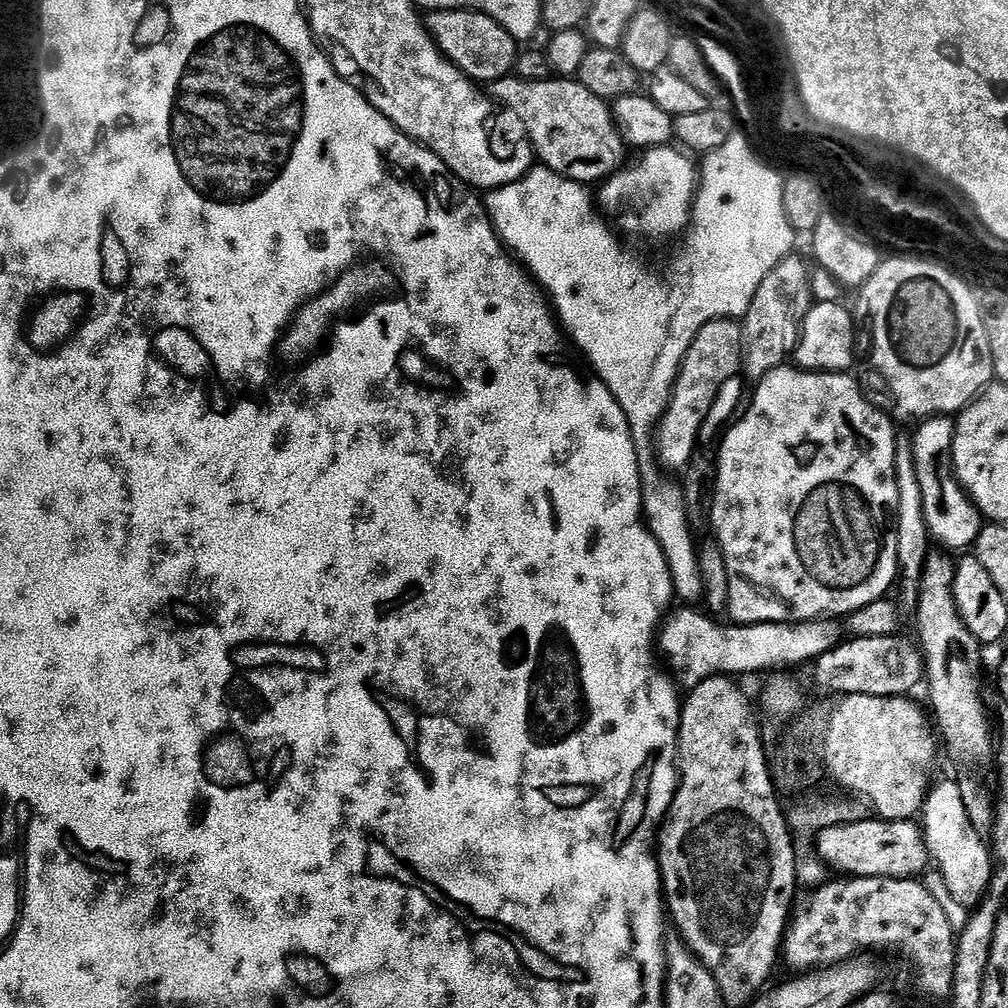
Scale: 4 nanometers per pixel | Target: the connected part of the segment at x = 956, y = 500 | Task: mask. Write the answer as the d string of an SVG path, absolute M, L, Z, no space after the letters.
M934 416L919 425L912 436L914 470L918 476L918 486L922 492L922 510L929 537L941 544L941 549L952 554L960 554L975 545L982 527L982 517L976 505L969 500L960 482L952 471L952 439L956 425L949 417Z

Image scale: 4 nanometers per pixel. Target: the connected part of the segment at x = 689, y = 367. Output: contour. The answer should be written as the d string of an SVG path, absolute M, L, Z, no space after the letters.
M734 320L706 322L706 326L698 330L694 342L690 342L690 350L686 350L686 358L672 387L672 400L654 432L654 452L665 469L683 470L688 467L688 461L698 447L706 414L710 414L710 406L714 406L714 398L718 398L722 382L726 382L726 378L734 378L741 371L740 329L741 325Z

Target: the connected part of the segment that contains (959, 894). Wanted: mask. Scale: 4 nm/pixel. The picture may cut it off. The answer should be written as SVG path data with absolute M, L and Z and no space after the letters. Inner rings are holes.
M944 780L941 784L933 783L928 789L928 795L922 807L922 833L924 836L924 845L928 848L928 855L931 863L940 870L945 879L947 889L950 894L965 905L969 910L975 909L976 905L984 896L988 889L988 883L992 877L992 854L989 845L982 837L981 829L975 828L966 814L966 802L962 802L960 793L960 784L957 781Z

